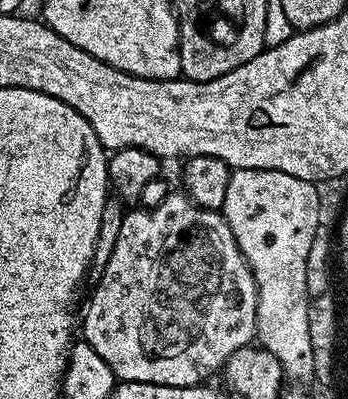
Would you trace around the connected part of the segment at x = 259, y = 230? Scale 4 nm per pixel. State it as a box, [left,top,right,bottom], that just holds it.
[220,168,321,380]

